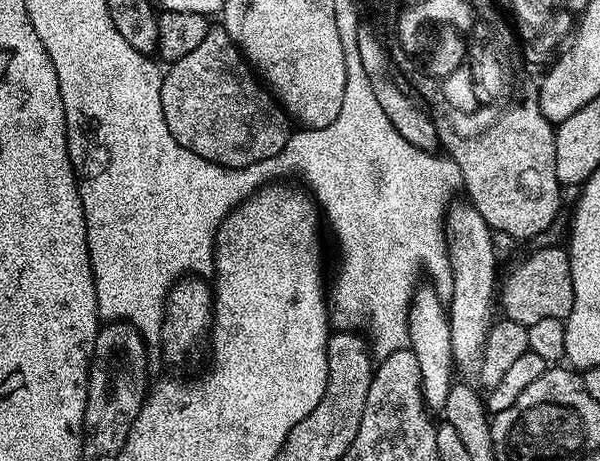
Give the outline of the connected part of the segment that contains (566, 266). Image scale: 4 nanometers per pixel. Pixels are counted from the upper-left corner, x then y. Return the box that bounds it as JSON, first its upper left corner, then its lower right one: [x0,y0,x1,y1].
[499,245,575,327]

